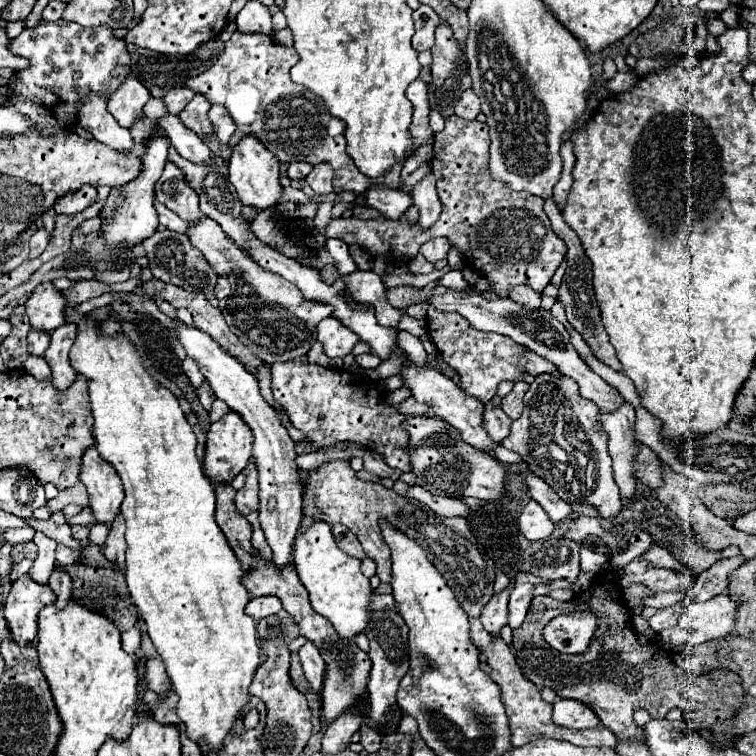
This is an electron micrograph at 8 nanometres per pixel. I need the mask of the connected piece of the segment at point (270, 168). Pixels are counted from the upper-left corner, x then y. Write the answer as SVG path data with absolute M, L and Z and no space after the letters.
M250 134L242 138L236 146L232 146L232 156L228 162L228 178L234 184L242 204L246 206L270 208L280 198L282 186L278 182L278 158L274 158L270 150L266 150L266 146L262 146L262 142L258 142L258 138Z

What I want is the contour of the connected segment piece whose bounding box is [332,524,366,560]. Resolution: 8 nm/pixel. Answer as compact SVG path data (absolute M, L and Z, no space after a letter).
M334 524L334 526L332 526L332 534L334 534L334 538L336 538L338 548L340 548L342 552L346 552L348 556L354 556L354 558L358 558L358 560L362 560L362 558L366 556L364 550L362 550L362 546L360 546L360 542L356 540L356 536L354 536L346 526Z

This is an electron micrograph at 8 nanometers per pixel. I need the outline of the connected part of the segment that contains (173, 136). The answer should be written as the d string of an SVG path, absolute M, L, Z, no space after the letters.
M170 114L164 118L158 118L158 126L166 130L172 146L182 158L190 162L210 162L210 158L216 158L216 154L208 148L208 144L202 138L198 138L198 134L182 126L182 120L178 116Z

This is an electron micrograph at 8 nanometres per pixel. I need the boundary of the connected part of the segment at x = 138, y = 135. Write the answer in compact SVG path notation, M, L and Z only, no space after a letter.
M144 118L144 120L138 120L132 128L130 128L130 132L132 132L132 138L134 138L134 142L136 144L142 144L152 132L154 132L154 122L152 120L148 120L148 118Z

